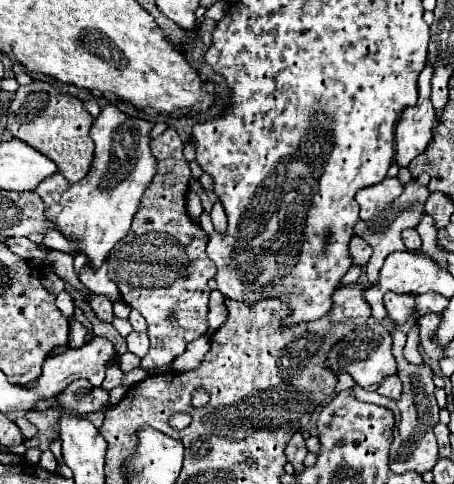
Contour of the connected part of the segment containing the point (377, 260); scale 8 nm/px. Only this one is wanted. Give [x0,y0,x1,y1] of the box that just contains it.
[354,179,430,285]

